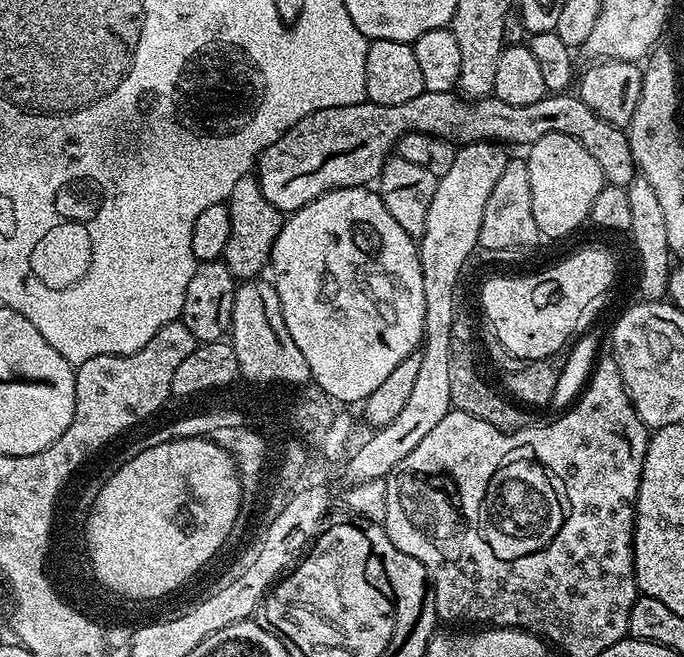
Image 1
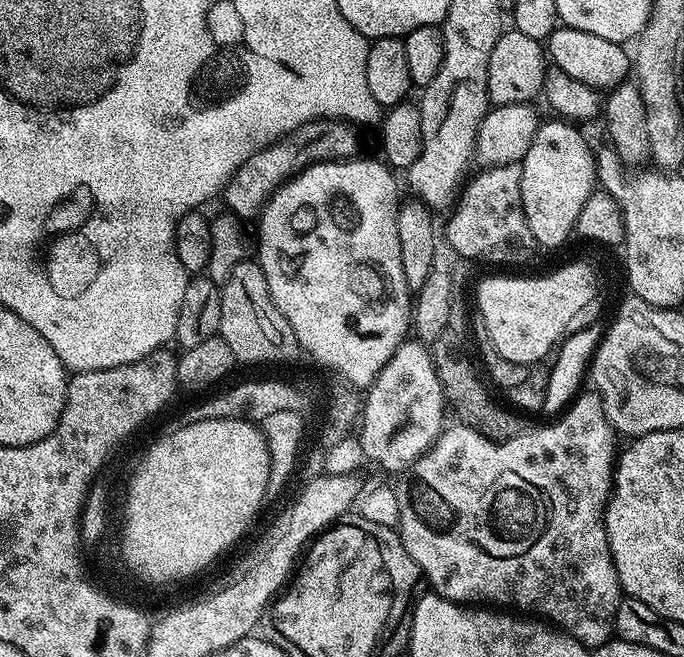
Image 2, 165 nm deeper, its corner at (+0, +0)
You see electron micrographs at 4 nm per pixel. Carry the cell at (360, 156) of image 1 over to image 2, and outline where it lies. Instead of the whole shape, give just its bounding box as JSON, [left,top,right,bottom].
[222,120,352,222]

